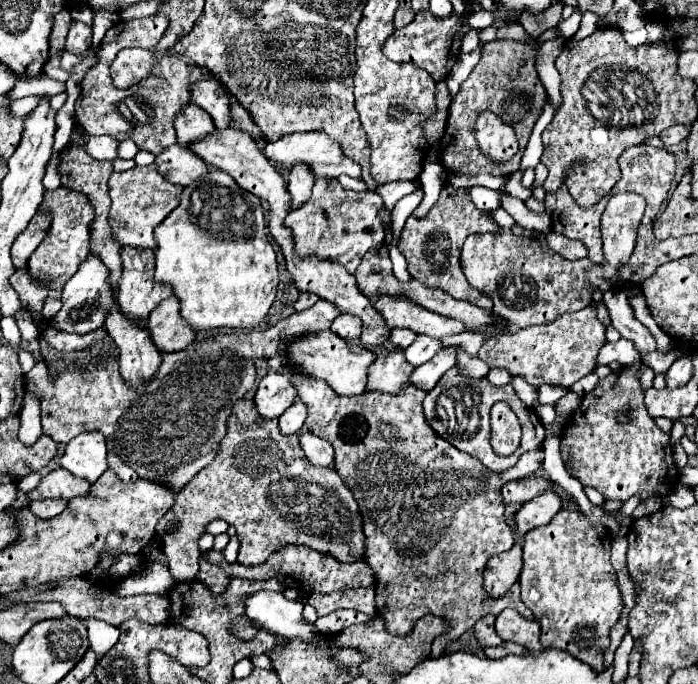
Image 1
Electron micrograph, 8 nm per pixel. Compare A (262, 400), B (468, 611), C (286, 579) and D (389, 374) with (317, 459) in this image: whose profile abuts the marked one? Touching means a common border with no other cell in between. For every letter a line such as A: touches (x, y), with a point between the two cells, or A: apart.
A: apart
B: touches (326, 440)
C: apart
D: apart

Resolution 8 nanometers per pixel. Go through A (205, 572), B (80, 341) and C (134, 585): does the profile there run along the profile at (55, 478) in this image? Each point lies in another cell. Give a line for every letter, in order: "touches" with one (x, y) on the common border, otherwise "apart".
A: apart
B: apart
C: apart

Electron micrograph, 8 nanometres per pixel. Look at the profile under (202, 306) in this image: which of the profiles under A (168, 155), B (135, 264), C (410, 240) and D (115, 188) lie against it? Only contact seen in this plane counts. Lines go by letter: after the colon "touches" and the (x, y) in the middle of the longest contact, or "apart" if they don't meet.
A: touches (198, 178)
B: touches (154, 277)
C: apart
D: touches (164, 219)

